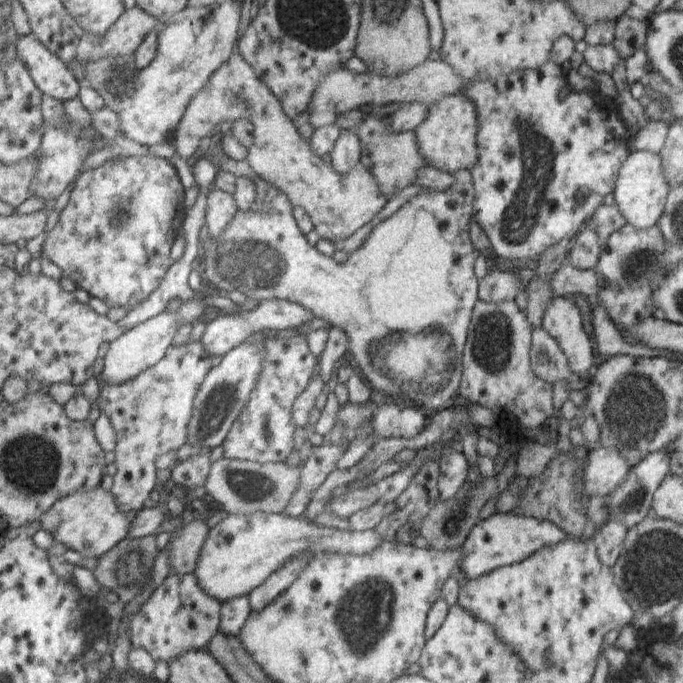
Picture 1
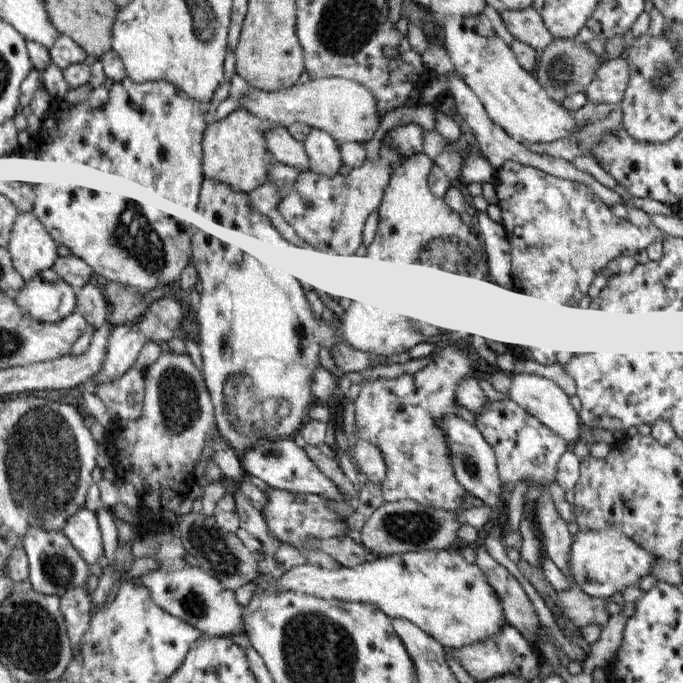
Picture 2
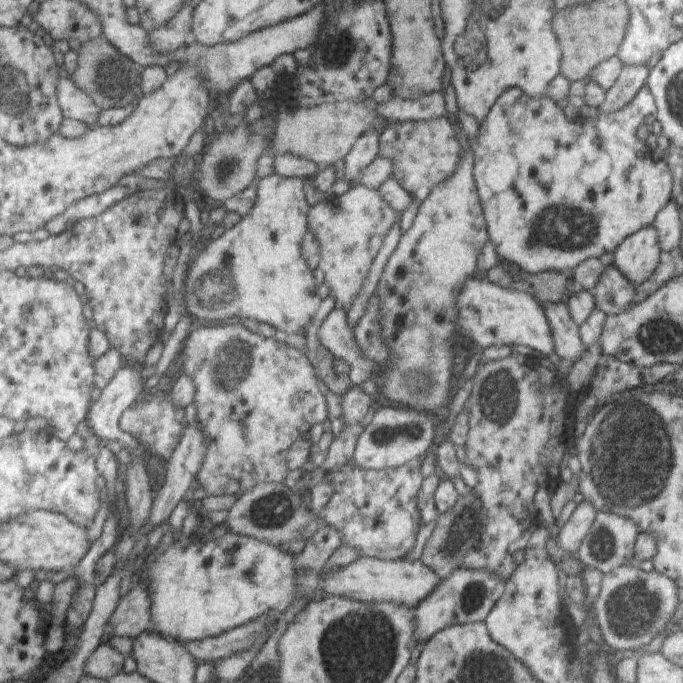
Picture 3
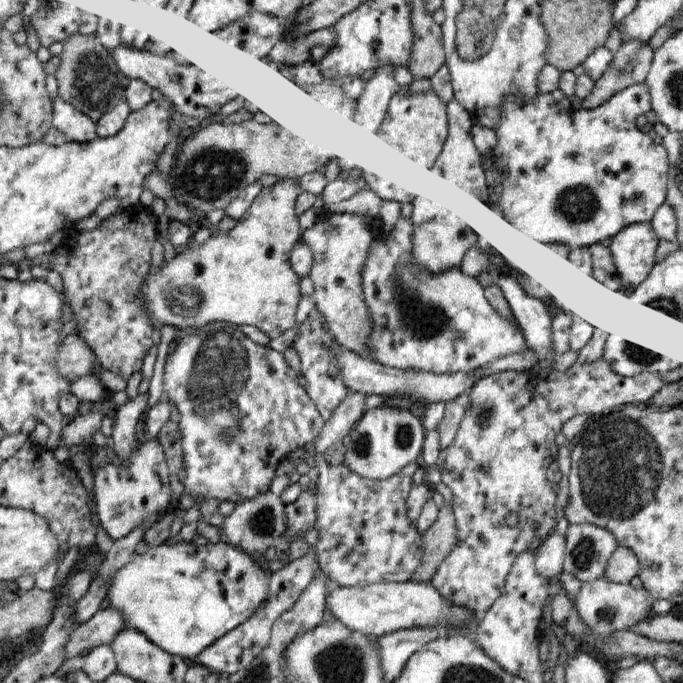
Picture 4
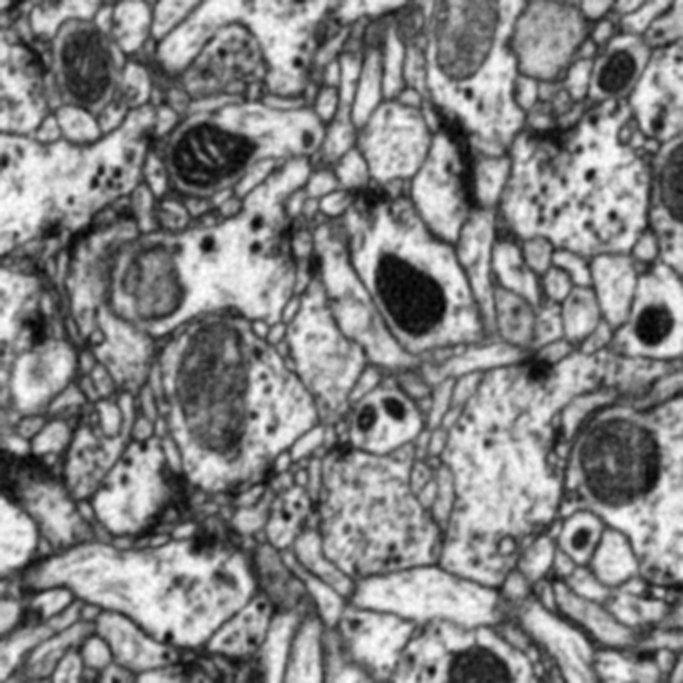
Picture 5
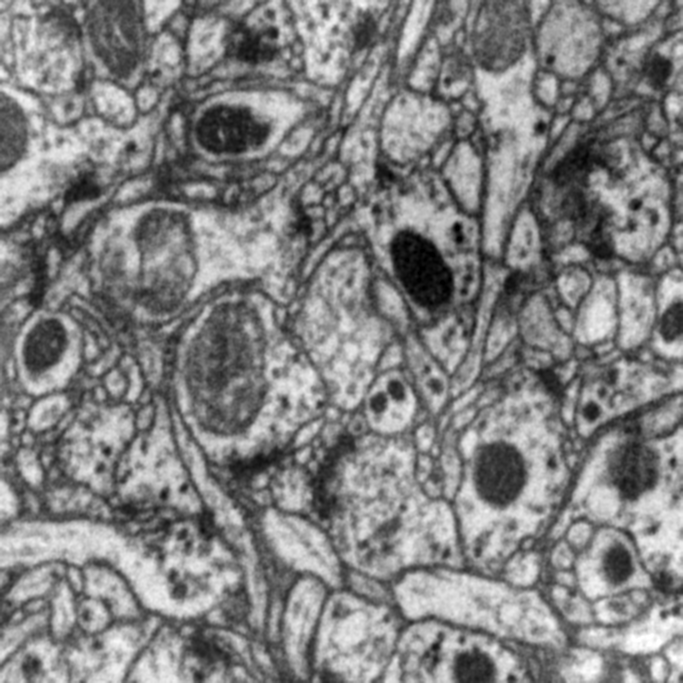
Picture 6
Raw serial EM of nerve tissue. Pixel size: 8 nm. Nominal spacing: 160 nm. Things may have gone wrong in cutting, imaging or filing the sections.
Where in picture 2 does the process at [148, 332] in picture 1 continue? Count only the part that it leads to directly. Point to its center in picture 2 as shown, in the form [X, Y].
[540, 398]

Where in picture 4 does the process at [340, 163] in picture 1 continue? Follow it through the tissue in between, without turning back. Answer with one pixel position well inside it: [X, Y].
[372, 107]

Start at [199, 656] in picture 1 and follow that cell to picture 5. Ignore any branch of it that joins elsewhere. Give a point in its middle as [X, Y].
[131, 647]

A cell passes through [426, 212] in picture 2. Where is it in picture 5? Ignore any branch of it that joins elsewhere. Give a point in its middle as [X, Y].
[247, 265]

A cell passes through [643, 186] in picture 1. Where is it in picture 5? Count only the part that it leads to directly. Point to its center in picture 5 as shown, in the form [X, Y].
[615, 280]

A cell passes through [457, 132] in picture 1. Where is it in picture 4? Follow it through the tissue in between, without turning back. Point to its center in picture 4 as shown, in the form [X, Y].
[412, 137]

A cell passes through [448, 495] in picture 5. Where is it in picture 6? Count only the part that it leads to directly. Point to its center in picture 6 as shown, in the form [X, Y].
[451, 464]

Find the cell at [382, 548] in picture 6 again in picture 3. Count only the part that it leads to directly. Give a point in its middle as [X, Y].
[376, 511]

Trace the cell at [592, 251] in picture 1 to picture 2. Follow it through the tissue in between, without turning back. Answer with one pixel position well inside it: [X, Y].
[90, 304]

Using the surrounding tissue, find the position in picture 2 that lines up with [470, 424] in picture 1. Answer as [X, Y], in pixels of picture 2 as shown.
[199, 473]

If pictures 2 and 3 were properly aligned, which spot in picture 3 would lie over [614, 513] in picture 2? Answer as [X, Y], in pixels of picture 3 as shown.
[64, 494]

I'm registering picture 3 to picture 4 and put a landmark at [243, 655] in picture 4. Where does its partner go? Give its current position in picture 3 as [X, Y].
[249, 643]

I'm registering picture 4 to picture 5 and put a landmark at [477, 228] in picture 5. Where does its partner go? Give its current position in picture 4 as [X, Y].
[472, 237]

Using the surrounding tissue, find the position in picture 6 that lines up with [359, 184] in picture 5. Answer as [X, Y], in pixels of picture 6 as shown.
[392, 173]

